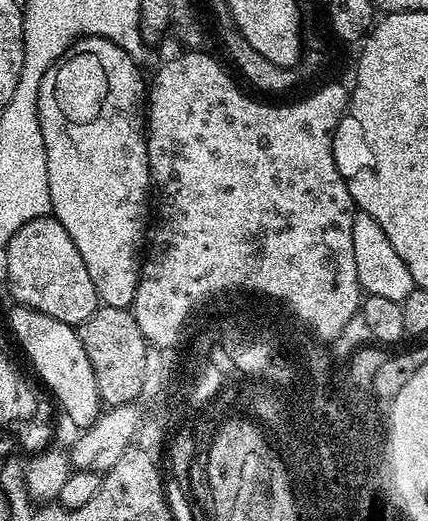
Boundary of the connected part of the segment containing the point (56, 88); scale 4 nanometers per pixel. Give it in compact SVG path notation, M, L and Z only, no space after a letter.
M82 36L76 40L57 61L53 67L43 74L43 82L39 86L39 126L43 130L43 142L47 150L47 182L51 190L51 212L58 222L71 234L71 242L75 242L75 250L83 254L83 266L87 266L87 274L91 274L91 282L95 282L98 301L104 306L129 308L135 298L137 279L141 276L141 262L143 259L143 245L146 236L141 233L141 216L145 216L145 193L151 190L149 174L149 155L145 145L147 135L147 116L143 111L143 101L147 96L146 81L141 81L141 72L137 69L138 61L128 56L115 42L102 36Z

